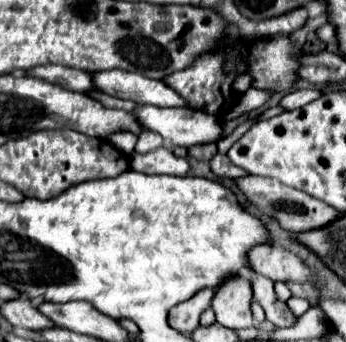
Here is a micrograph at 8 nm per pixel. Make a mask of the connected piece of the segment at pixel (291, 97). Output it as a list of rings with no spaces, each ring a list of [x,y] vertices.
[[[295,90],[295,92],[287,92],[281,98],[279,106],[283,110],[295,110],[295,108],[301,108],[301,106],[313,102],[317,96],[321,96],[321,90]]]

